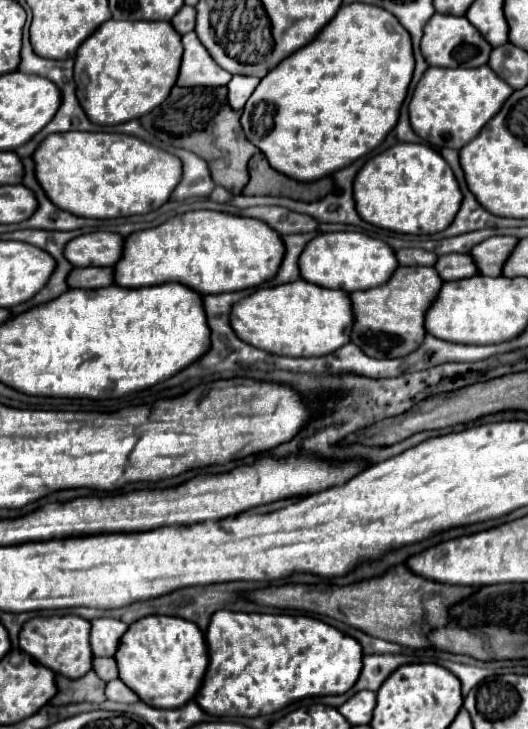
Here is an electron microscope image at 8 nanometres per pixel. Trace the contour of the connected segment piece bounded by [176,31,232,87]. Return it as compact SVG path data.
M190 31L182 37L184 57L180 75L176 79L178 87L226 87L230 73L226 73L198 41L196 33Z

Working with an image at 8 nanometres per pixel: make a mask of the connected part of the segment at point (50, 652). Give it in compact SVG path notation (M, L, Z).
M78 615L34 617L26 621L24 629L20 631L20 647L54 673L60 673L68 679L80 679L92 669L94 655L90 653L90 621Z

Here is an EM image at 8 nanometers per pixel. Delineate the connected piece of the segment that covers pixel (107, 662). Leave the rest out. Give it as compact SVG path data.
M96 657L94 659L94 671L102 681L114 681L118 679L118 667L112 657Z

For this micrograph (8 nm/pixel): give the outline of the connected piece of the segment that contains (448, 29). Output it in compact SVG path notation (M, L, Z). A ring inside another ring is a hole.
M432 15L432 19L424 27L424 37L422 37L422 55L428 61L428 65L436 67L480 67L488 63L490 57L490 43L470 25L466 17L456 17L456 15Z

